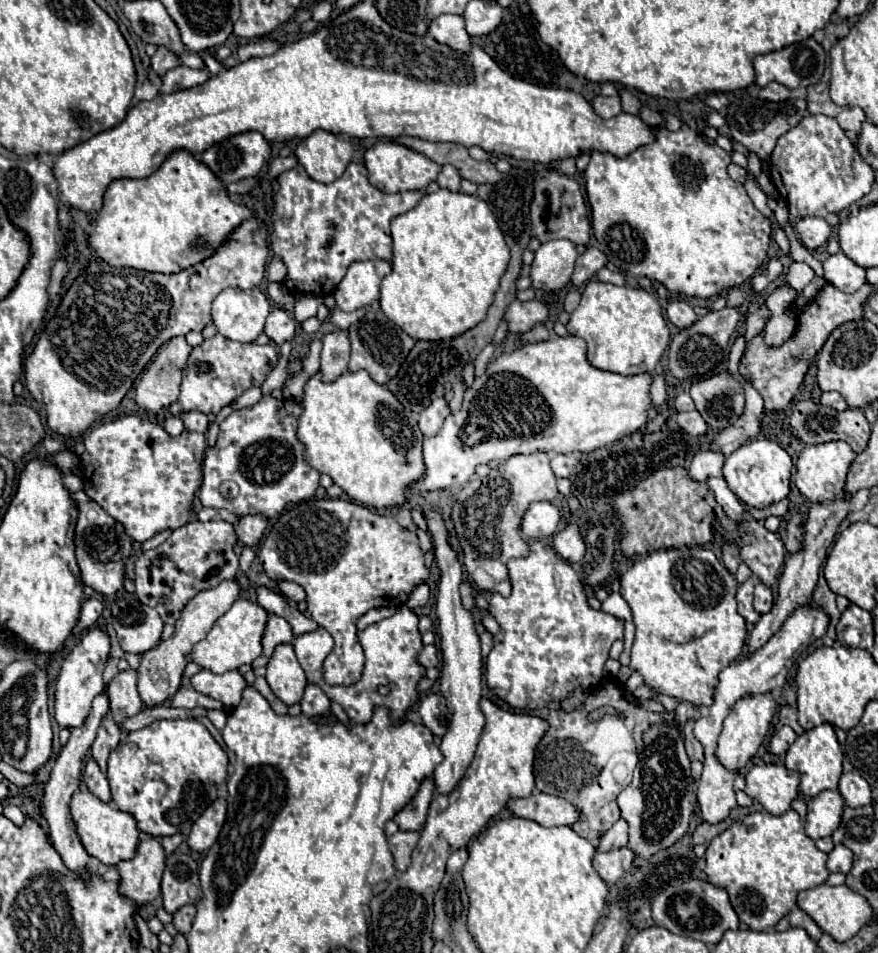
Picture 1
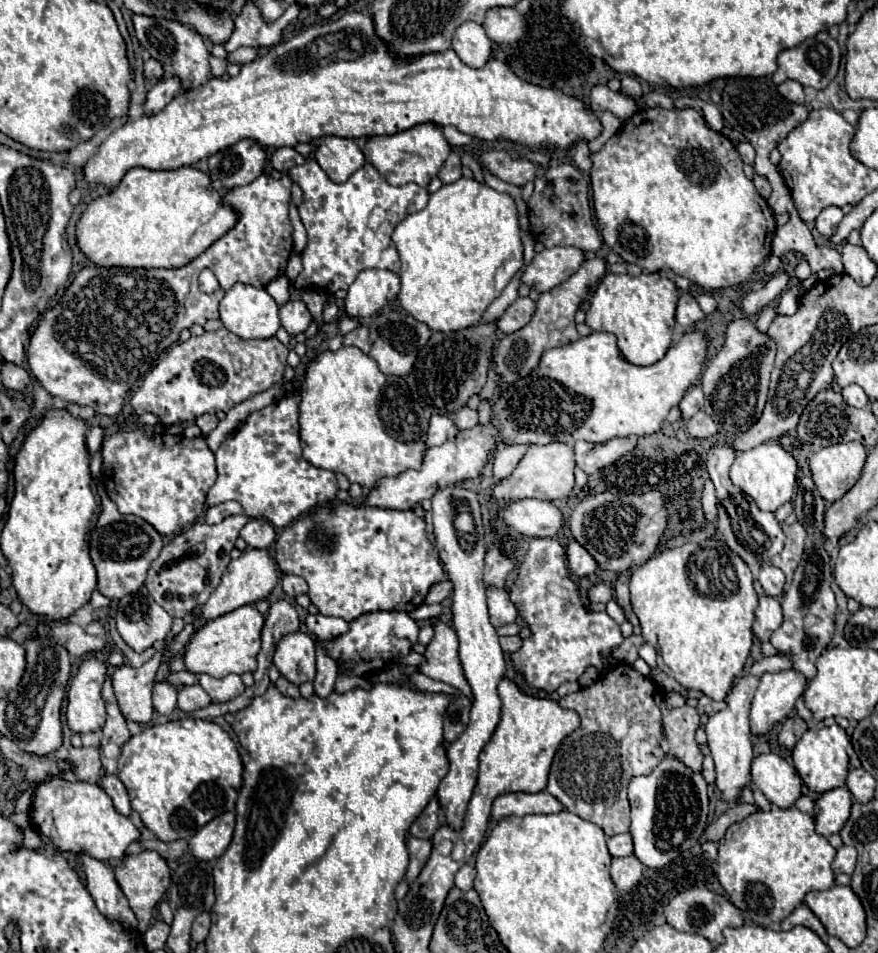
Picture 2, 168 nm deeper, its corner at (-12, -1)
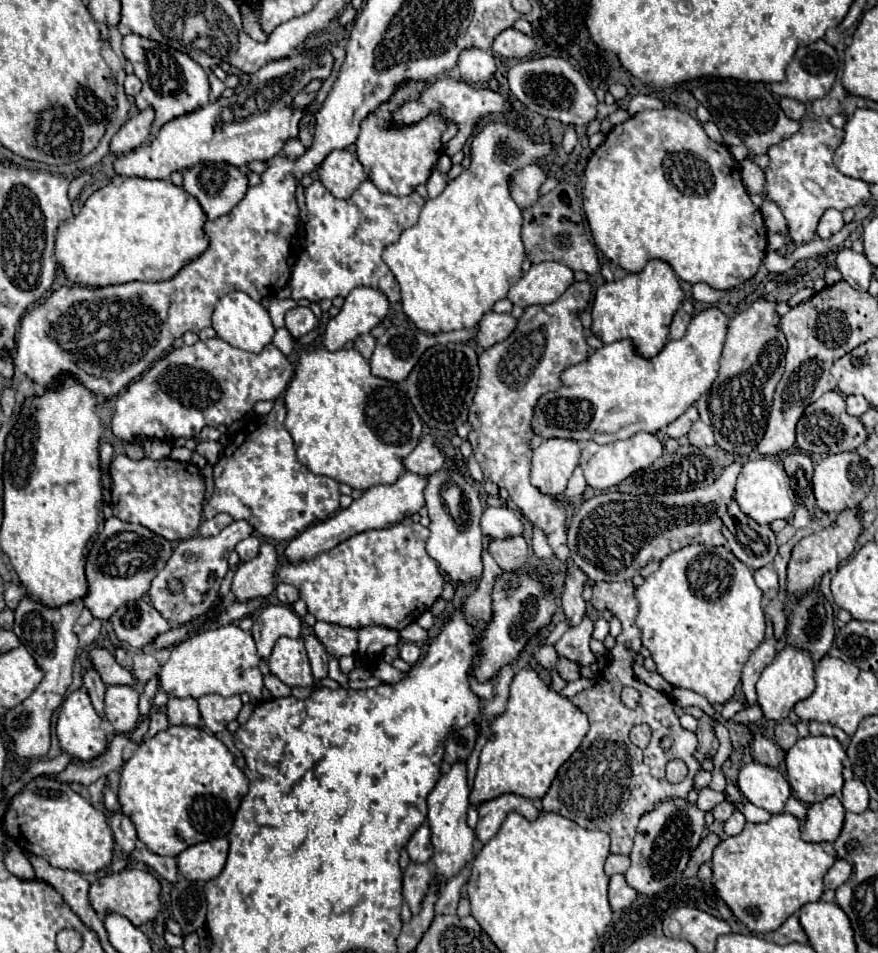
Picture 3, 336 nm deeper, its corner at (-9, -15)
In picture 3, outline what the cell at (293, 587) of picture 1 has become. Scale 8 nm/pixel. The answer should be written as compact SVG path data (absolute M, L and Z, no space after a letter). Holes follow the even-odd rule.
M279 582L279 584L275 586L275 594L277 594L279 602L281 602L281 604L287 604L287 606L291 606L291 604L299 598L297 588L291 586L291 584L283 584L283 582Z

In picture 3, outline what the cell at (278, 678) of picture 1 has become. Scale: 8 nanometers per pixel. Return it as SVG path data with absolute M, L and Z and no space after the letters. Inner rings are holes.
M281 636L269 656L271 672L287 686L311 686L313 672L301 638Z

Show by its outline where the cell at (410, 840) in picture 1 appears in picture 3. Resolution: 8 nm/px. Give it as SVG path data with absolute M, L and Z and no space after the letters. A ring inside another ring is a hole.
M411 862L403 872L403 898L409 904L413 914L421 912L421 902L431 886L431 880L433 880L433 874L427 864Z

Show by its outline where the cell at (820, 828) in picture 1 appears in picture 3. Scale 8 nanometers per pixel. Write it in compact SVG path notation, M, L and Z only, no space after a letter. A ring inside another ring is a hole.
M827 796L807 808L801 838L807 842L835 842L843 828L845 808L837 796Z

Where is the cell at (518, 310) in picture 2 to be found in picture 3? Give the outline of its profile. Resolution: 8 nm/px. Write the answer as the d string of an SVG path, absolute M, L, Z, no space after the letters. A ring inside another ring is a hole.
M487 312L481 322L477 324L477 346L481 348L491 348L499 340L505 340L513 330L515 330L517 320L511 314L497 314L497 312Z

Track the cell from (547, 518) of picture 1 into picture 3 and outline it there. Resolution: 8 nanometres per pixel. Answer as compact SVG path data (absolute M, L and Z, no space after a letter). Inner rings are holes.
M489 506L481 516L481 532L489 538L503 540L503 536L519 536L519 532L523 532L523 524L513 510Z

